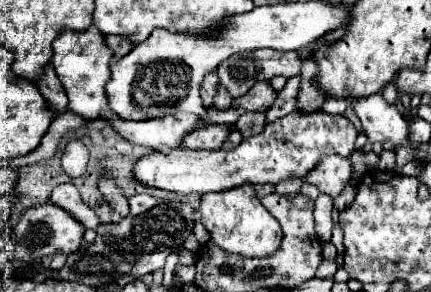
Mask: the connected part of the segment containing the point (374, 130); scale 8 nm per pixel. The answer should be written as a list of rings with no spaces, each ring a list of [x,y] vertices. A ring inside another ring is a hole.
[[[381,94],[357,98],[355,112],[361,118],[363,132],[368,138],[368,142],[361,150],[364,153],[371,151],[375,142],[389,142],[393,144],[393,148],[411,148],[409,122],[399,114],[395,106],[387,104]]]

